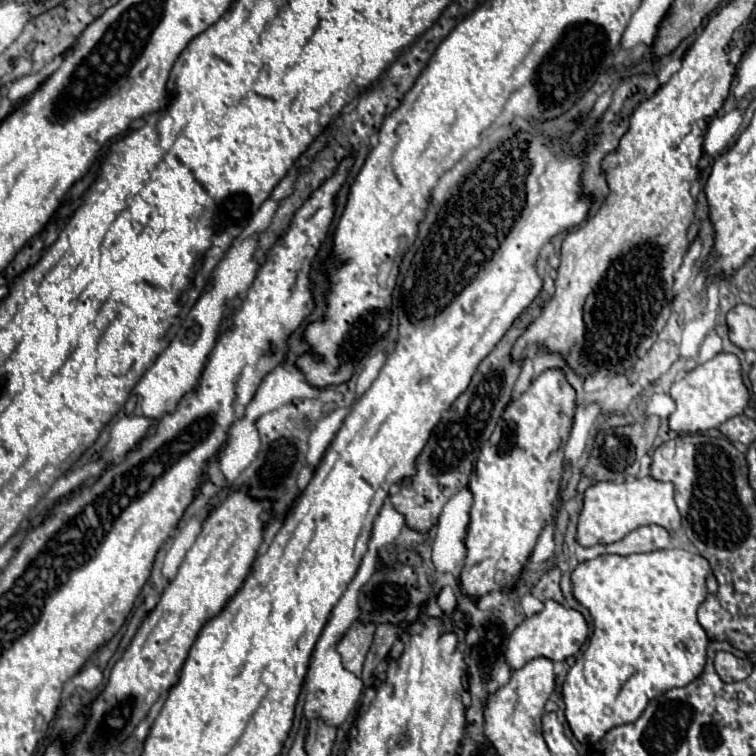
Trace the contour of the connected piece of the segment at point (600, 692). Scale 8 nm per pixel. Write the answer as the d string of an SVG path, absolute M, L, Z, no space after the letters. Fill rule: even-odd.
M678 548L630 556L602 554L576 566L572 572L572 594L584 608L588 608L593 621L588 648L568 670L562 686L566 720L578 742L590 746L610 728L638 720L652 698L670 688L690 684L702 672L706 664L708 636L698 624L696 612L708 594L708 574L710 564L706 558Z

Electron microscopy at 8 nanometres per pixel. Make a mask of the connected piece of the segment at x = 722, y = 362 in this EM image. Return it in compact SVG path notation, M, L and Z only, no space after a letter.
M718 354L712 360L694 368L686 378L672 384L672 398L676 402L676 410L668 418L668 426L674 432L696 434L706 432L710 428L718 428L728 418L734 418L744 412L748 406L748 390L742 382L740 362L734 354Z

